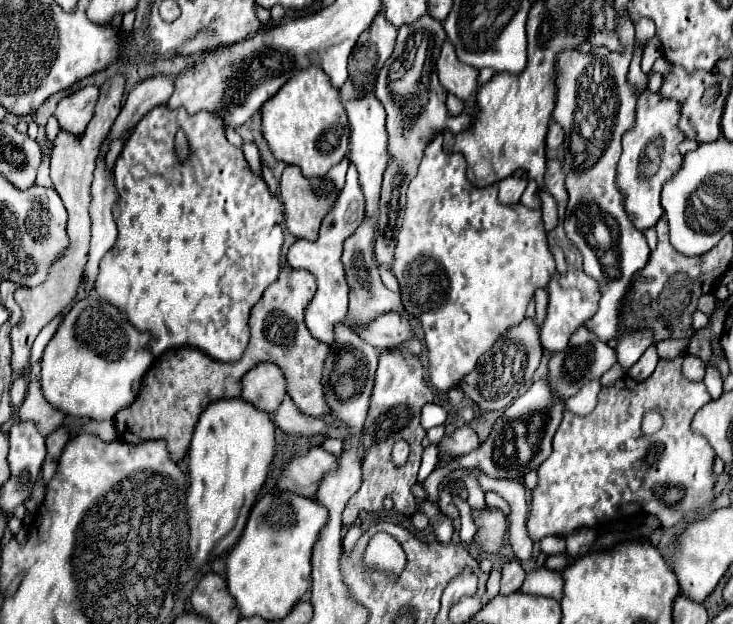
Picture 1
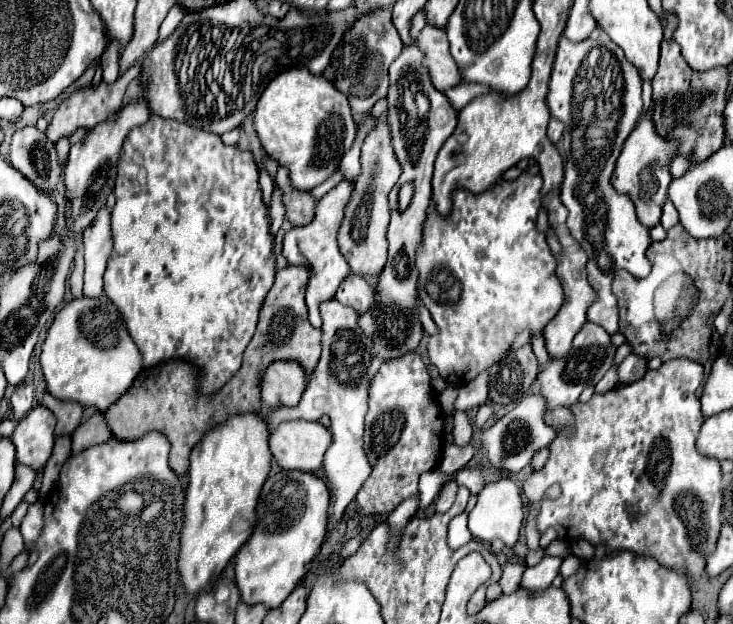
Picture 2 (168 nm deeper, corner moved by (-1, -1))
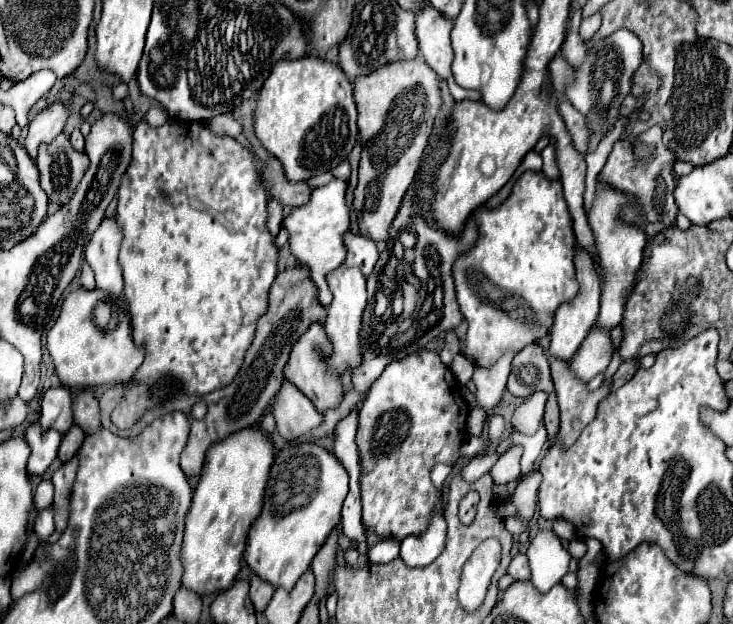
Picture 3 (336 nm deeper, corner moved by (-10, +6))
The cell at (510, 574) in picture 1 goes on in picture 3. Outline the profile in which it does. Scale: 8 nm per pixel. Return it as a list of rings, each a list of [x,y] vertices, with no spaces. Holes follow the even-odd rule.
[[[517,554],[513,556],[509,570],[507,570],[515,580],[529,580],[529,564],[527,564],[527,556],[525,554]]]

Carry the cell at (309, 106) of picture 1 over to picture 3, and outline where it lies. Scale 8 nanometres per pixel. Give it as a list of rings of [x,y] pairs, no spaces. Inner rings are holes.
[[[307,56],[301,60],[281,58],[273,70],[271,76],[265,80],[255,108],[255,134],[261,140],[261,144],[283,162],[285,174],[291,182],[309,180],[315,174],[331,172],[335,166],[347,160],[351,148],[357,142],[359,128],[357,128],[357,108],[353,100],[353,86],[339,70],[337,64],[331,64],[327,60]]]

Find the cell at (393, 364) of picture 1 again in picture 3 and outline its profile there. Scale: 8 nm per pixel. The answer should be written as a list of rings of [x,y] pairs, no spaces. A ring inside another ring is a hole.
[[[419,350],[403,360],[391,362],[383,374],[371,384],[369,394],[359,410],[357,446],[361,456],[361,504],[363,504],[363,526],[379,536],[407,538],[425,530],[431,510],[439,498],[439,492],[431,484],[431,470],[437,464],[455,464],[459,448],[467,438],[467,404],[461,398],[461,386],[447,366],[441,364],[439,356],[429,350]]]

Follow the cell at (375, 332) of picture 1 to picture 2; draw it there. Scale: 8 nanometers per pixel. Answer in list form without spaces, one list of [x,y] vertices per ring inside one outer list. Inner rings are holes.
[[[350,271],[346,281],[342,281],[342,285],[338,287],[336,299],[354,307],[356,313],[364,313],[374,303],[374,291],[364,277],[358,277],[358,273]]]

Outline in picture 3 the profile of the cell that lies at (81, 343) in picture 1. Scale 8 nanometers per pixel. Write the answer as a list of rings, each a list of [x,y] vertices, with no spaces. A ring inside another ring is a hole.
[[[75,290],[71,292],[63,306],[55,326],[47,334],[47,350],[53,358],[55,372],[63,386],[117,386],[133,378],[143,362],[143,348],[131,338],[131,318],[127,302],[105,290]],[[99,304],[109,304],[111,312],[105,326],[99,326],[97,308]]]

